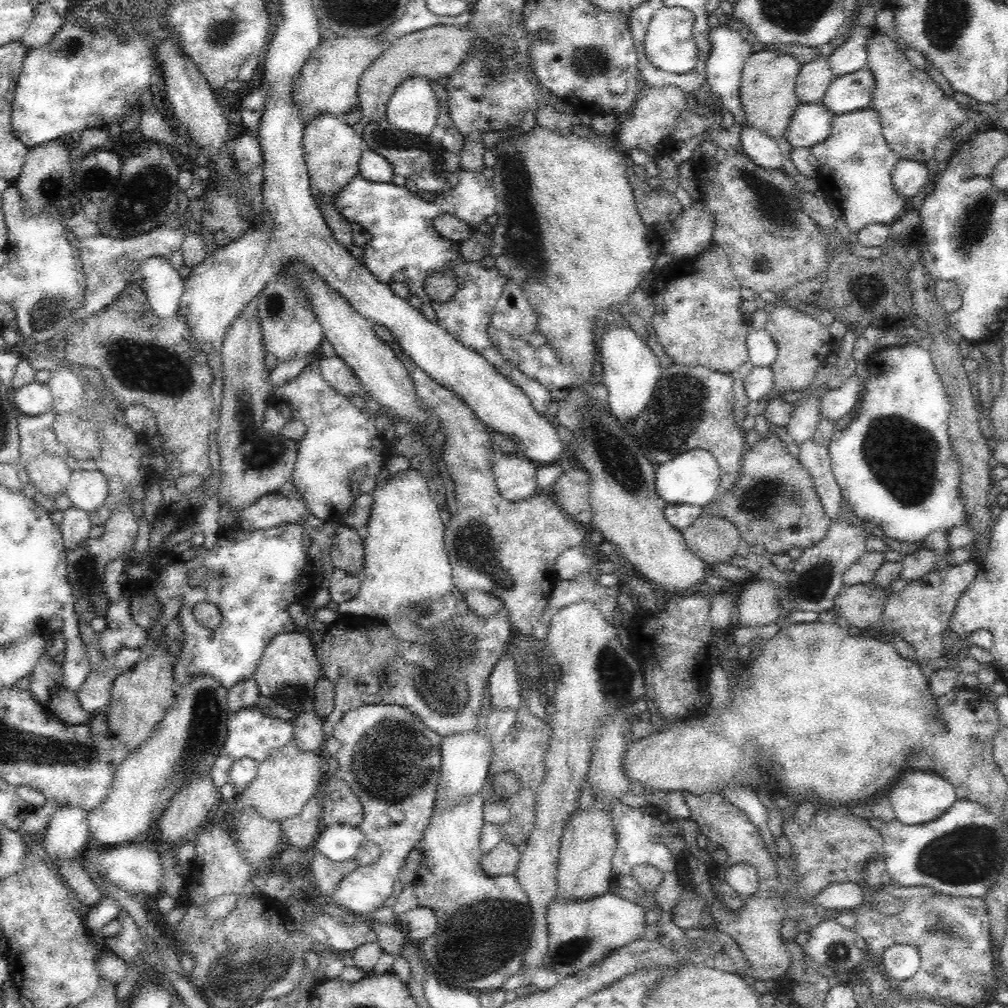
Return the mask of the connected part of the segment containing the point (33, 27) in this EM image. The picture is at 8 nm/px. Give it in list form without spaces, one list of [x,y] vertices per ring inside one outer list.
[[[48,5],[36,7],[32,22],[22,35],[22,44],[30,49],[47,45],[62,28],[62,23],[62,17],[54,11],[54,7]]]

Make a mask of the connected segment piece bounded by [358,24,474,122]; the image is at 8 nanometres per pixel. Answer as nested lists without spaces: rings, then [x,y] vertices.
[[[434,25],[412,34],[395,38],[384,47],[368,69],[358,80],[358,109],[362,111],[361,121],[378,122],[385,117],[387,102],[396,87],[412,76],[425,76],[436,83],[440,77],[452,75],[471,51],[474,33],[468,26]]]

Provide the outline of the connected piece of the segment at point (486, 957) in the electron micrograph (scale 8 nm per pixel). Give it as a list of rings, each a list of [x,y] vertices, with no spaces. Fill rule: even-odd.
[[[476,793],[474,796],[466,796],[466,798],[460,798],[460,800],[456,801],[457,802],[454,805],[451,805],[449,808],[443,809],[442,811],[436,809],[436,806],[434,806],[430,823],[428,824],[428,827],[426,827],[420,844],[423,858],[420,862],[420,868],[416,872],[416,878],[414,878],[412,884],[414,884],[415,887],[418,904],[422,907],[432,909],[437,918],[437,929],[432,936],[429,936],[424,940],[424,942],[426,942],[426,944],[424,944],[424,946],[426,946],[426,958],[430,960],[430,966],[434,966],[432,973],[440,979],[440,983],[449,987],[476,993],[490,992],[498,990],[498,988],[501,989],[502,986],[504,986],[504,983],[521,969],[522,956],[526,948],[528,948],[532,933],[533,912],[527,897],[528,895],[526,895],[524,889],[520,887],[520,883],[518,883],[516,876],[488,876],[482,868],[481,860],[483,856],[482,851],[480,851],[479,842],[482,827],[486,824],[483,821],[485,798],[481,793]]]

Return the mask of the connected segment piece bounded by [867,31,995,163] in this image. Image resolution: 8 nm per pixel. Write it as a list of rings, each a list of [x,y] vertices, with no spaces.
[[[875,31],[868,40],[867,68],[875,80],[871,106],[878,111],[881,131],[888,147],[901,159],[925,163],[933,158],[936,145],[942,138],[948,137],[955,128],[971,119],[980,120],[981,128],[995,127],[986,114],[972,113],[953,97],[946,96],[926,70],[914,68],[896,39]]]

